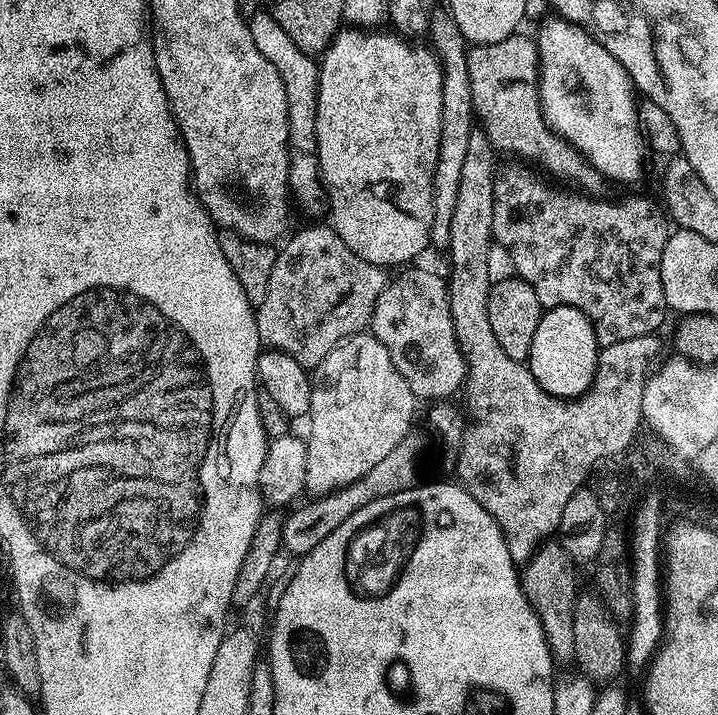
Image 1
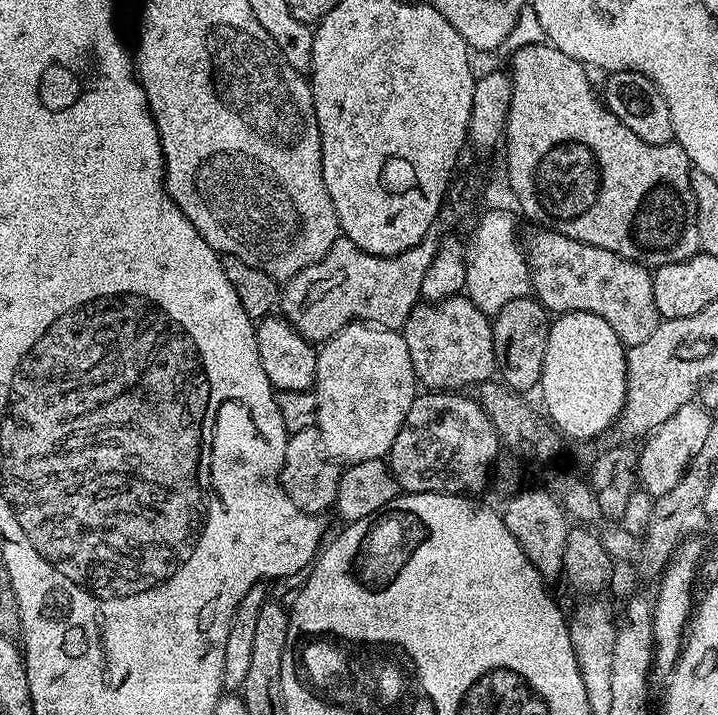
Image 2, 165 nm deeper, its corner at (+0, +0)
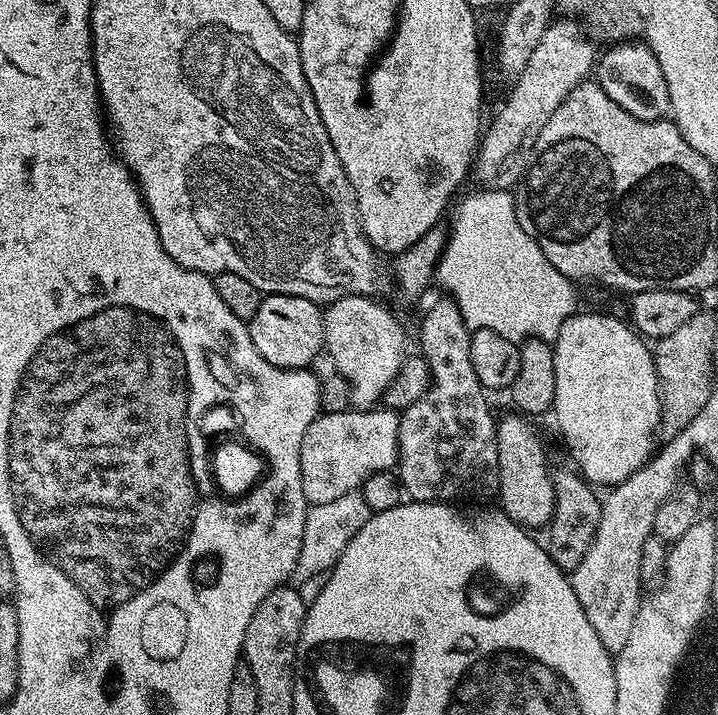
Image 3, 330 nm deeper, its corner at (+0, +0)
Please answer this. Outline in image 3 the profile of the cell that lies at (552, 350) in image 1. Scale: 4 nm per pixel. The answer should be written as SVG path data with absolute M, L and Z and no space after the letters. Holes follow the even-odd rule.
M577 311L566 322L562 322L562 330L558 330L558 338L552 344L554 354L554 402L552 412L556 416L556 424L560 427L560 432L564 435L564 444L568 447L568 452L572 455L571 463L575 465L581 476L593 486L608 484L615 486L628 480L630 474L634 474L643 464L648 463L652 449L650 444L652 438L656 438L660 421L660 383L656 377L656 367L652 361L652 348L642 339L635 328L624 324L616 316L599 316L596 312Z

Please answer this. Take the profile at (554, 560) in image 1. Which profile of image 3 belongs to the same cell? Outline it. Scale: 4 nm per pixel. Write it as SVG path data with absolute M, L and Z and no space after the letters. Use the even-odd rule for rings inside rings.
M523 415L499 417L496 420L498 446L498 504L505 514L521 528L547 529L552 523L556 491L552 485L552 472L544 444L536 437L529 421Z

